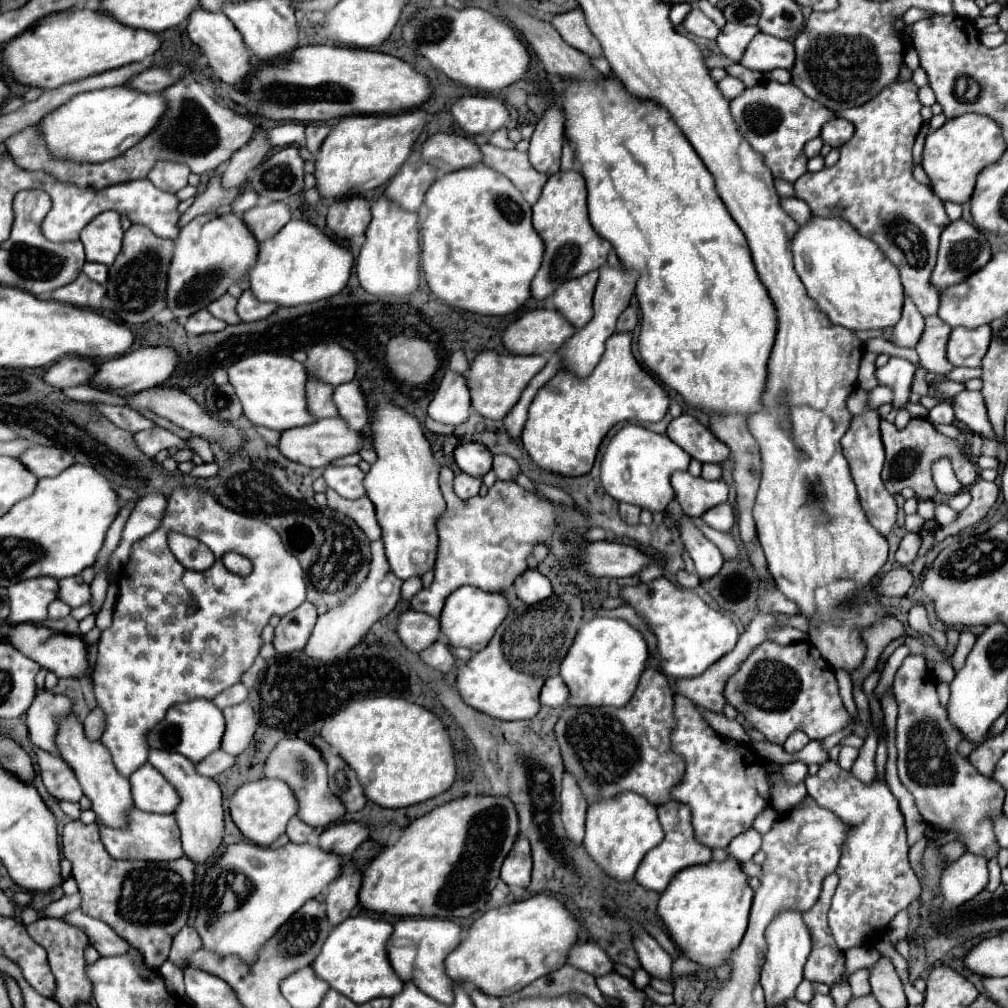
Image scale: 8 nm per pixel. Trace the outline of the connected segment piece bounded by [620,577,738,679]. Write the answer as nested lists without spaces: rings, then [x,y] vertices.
[[[666,577],[622,587],[620,599],[624,599],[624,605],[630,605],[656,635],[656,651],[650,653],[646,667],[658,669],[666,677],[690,679],[702,675],[712,663],[730,653],[738,641],[738,629],[730,617],[710,609],[696,593]]]

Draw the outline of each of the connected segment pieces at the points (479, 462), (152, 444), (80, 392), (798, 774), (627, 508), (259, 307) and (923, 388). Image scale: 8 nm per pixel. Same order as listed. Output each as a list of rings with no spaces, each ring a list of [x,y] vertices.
[[[460,443],[454,451],[454,459],[460,471],[472,477],[484,477],[492,467],[492,453],[482,443]]]
[[[154,427],[154,429],[146,429],[140,433],[134,433],[134,443],[138,445],[138,449],[142,449],[142,453],[146,453],[146,457],[156,457],[156,453],[160,453],[162,449],[188,449],[188,443],[184,439],[180,439],[178,435],[172,435],[170,431],[162,429],[162,427]]]
[[[88,385],[84,387],[70,387],[70,389],[62,389],[62,393],[66,393],[66,397],[74,399],[74,401],[82,401],[82,403],[92,403],[92,401],[100,401],[100,403],[108,403],[108,405],[128,405],[126,399],[122,397],[110,397],[106,393],[100,393],[96,389],[88,389]]]
[[[788,763],[788,765],[780,765],[780,775],[782,779],[788,783],[788,785],[798,785],[806,779],[806,773],[808,773],[808,767],[804,763]]]
[[[620,503],[620,517],[628,523],[628,525],[638,525],[640,523],[640,507],[638,505],[630,505],[630,503]]]
[[[244,289],[240,299],[238,299],[238,305],[236,305],[236,313],[238,317],[244,321],[244,323],[250,323],[250,321],[258,321],[262,317],[270,317],[270,313],[274,313],[274,309],[278,309],[280,305],[274,305],[274,303],[262,303],[254,297],[254,293],[250,293],[250,289]]]
[[[920,367],[918,371],[916,371],[916,375],[914,375],[914,385],[912,385],[912,391],[914,393],[918,393],[920,397],[924,397],[924,395],[928,395],[928,391],[930,391],[930,385],[926,383],[926,371]]]

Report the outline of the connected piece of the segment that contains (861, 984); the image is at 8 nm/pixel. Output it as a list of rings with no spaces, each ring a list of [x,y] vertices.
[[[860,969],[850,977],[850,985],[852,985],[852,993],[854,995],[868,995],[870,993],[870,983],[868,983],[868,969]]]

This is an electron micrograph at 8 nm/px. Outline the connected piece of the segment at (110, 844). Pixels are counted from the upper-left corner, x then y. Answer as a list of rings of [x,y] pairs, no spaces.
[[[140,809],[130,811],[130,825],[126,829],[108,829],[100,825],[102,843],[106,851],[114,859],[128,859],[128,861],[174,861],[182,857],[182,843],[178,841],[178,825],[174,815],[158,815],[158,813],[144,813]]]

